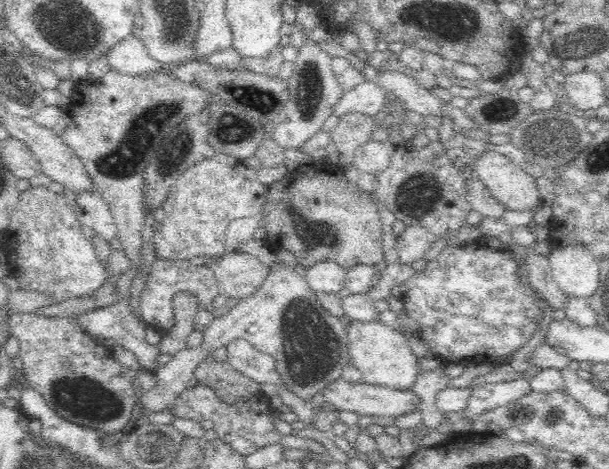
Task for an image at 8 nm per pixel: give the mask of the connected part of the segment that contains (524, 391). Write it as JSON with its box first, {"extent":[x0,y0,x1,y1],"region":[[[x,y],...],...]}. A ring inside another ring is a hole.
{"extent":[462,378,532,420],"region":[[[518,378],[508,382],[484,382],[470,386],[471,394],[462,410],[469,420],[478,420],[483,413],[508,405],[532,392],[529,380]]]}

